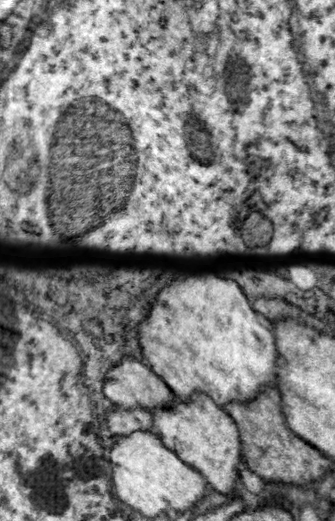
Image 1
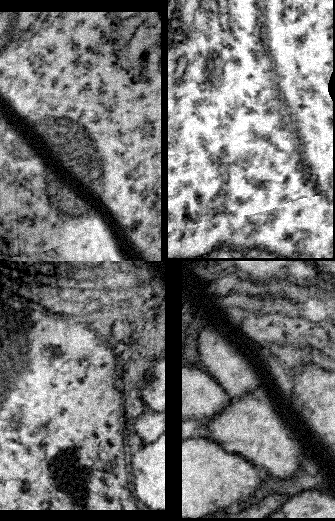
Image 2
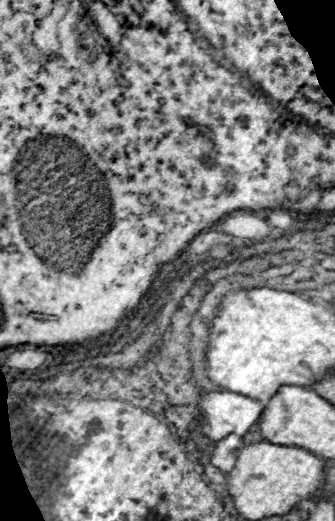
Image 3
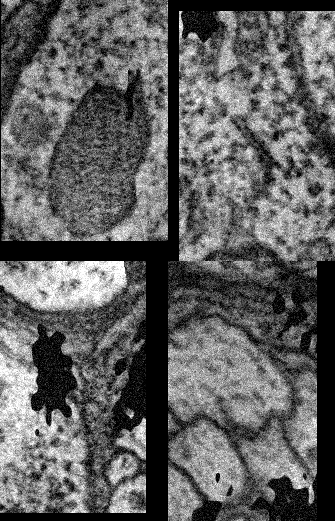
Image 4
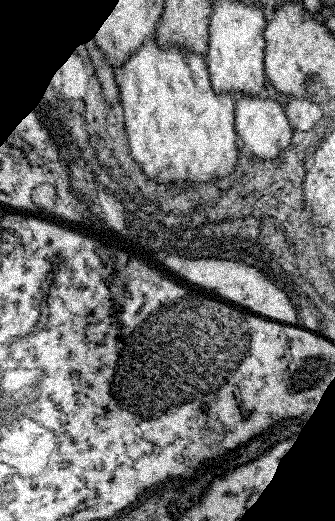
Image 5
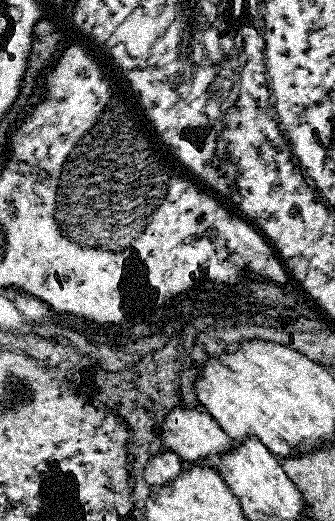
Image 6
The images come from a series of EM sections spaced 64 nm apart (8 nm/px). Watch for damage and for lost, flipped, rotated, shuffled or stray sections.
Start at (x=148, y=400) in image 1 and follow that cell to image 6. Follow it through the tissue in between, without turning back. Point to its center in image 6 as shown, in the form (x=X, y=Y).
(x=195, y=436)

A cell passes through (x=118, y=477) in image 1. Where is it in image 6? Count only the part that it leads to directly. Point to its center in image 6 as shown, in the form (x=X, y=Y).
(x=197, y=511)

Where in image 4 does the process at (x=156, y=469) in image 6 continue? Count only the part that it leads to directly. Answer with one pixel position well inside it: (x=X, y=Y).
(x=125, y=466)

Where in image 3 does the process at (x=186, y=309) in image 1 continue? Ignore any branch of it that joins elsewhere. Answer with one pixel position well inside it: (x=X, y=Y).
(x=263, y=340)

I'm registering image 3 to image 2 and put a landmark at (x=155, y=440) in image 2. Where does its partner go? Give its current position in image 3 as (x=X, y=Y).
(x=224, y=459)

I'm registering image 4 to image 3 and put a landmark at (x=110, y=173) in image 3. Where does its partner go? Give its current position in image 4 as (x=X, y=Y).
(x=152, y=124)

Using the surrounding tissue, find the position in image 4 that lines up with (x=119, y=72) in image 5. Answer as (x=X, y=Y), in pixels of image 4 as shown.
(x=300, y=385)

